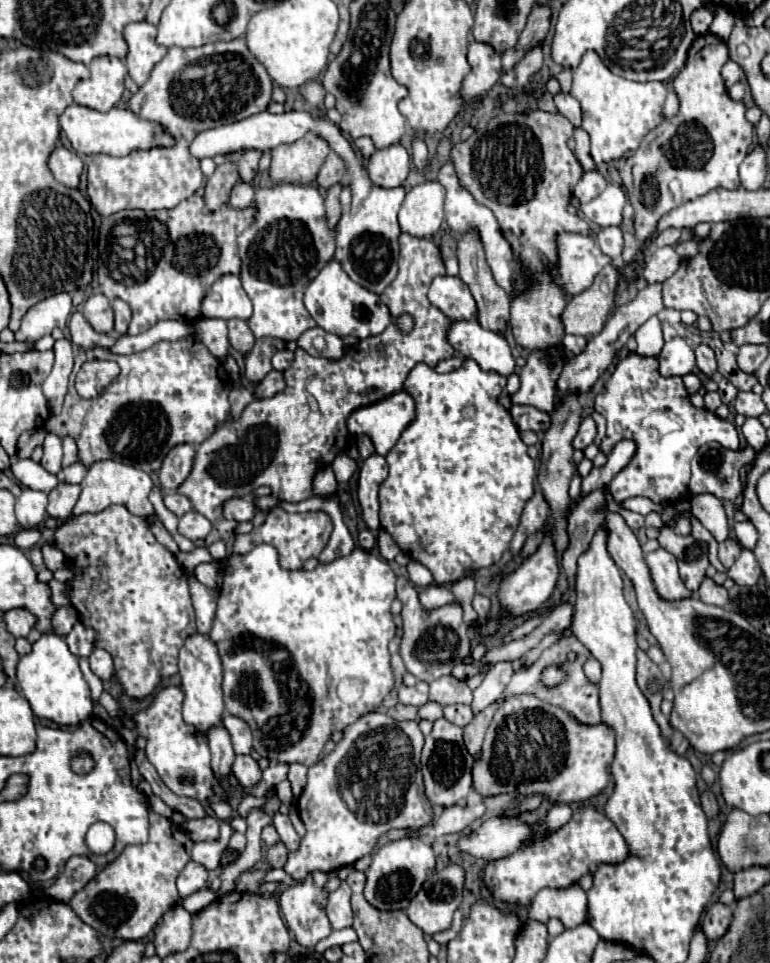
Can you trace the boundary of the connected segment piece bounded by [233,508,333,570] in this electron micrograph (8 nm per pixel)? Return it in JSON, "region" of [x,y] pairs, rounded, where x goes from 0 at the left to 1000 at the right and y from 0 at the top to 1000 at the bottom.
{"region":[[[357,528],[349,532],[347,540],[339,546],[329,548],[329,552],[308,555],[305,565],[303,565],[303,573],[318,575],[318,573],[326,573],[331,567],[344,563],[344,565],[352,565],[362,571],[362,586],[368,590],[388,592],[396,582],[414,577],[414,573],[427,563],[430,552],[432,552],[432,542],[430,542],[427,534],[422,534],[417,530],[414,532],[396,532],[396,534],[375,534],[368,528]]]}

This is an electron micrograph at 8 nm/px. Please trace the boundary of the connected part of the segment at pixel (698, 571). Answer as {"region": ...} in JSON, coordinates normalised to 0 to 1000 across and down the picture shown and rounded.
{"region":[[[843,532],[838,536],[838,546],[851,546],[858,550],[856,555],[856,565],[866,573],[871,573],[879,584],[882,584],[882,598],[887,606],[897,613],[905,615],[910,602],[916,600],[916,592],[921,588],[918,582],[918,565],[908,565],[900,557],[882,557],[871,555],[871,548],[866,548],[858,540],[856,532]]]}

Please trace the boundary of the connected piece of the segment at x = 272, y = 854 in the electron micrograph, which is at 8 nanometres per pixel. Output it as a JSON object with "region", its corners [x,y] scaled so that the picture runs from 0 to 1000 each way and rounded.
{"region":[[[362,872],[360,876],[349,879],[349,885],[347,885],[347,895],[352,901],[368,901],[370,895],[373,895],[373,881],[370,876]]]}

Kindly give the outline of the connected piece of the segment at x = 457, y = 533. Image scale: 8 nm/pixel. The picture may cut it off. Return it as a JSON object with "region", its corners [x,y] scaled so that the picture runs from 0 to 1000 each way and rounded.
{"region":[[[609,372],[599,382],[581,388],[568,388],[555,378],[542,378],[526,395],[526,407],[536,411],[542,432],[503,471],[505,494],[492,507],[492,536],[495,548],[516,561],[516,567],[529,577],[555,588],[568,606],[588,606],[609,592],[648,584],[664,565],[684,519],[695,511],[695,480],[687,476],[661,426],[645,415],[656,399],[656,390],[630,386]]]}

